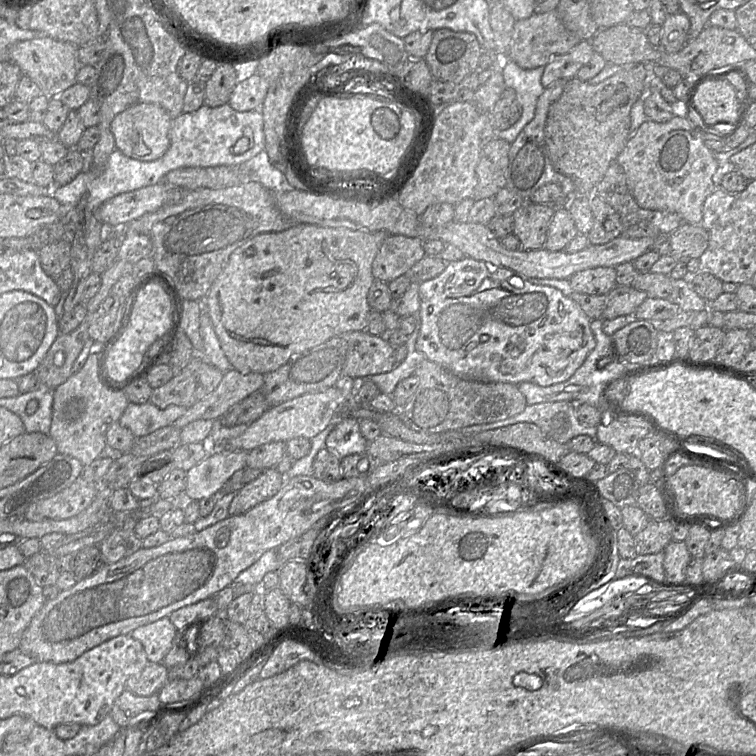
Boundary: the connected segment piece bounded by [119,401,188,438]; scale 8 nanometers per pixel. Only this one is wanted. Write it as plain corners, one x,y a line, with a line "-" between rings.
150,401
141,404
129,402
119,422
137,438
172,425
185,414
187,409
187,407
179,405
160,408

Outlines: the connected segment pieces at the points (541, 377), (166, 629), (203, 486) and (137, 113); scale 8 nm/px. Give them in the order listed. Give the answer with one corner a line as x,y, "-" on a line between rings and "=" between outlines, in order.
470,257
447,262
443,272
430,280
421,282
419,284
419,297
419,335
416,340
416,349
422,353
426,359
466,380
511,383
515,385
528,382
541,387
548,387
570,379
582,366
589,353
596,346
596,340
590,328
592,320
572,298
565,296
561,291
553,287
535,285
525,276
508,268
493,266
=
163,617
136,628
131,635
142,643
148,661
159,663
171,650
176,632
177,629
169,617
=
234,449
212,450
202,461
187,471
185,494
192,500
216,497
226,481
246,466
247,451
=
138,103
117,114
110,130
115,139
116,149
124,155
140,161
154,161
161,158
170,147
169,132
172,121
172,117
161,106

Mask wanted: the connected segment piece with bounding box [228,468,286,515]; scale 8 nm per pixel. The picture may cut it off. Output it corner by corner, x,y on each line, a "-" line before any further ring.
276,468
263,470
258,477
239,489
231,501
229,515
245,513
255,505
274,496
286,481

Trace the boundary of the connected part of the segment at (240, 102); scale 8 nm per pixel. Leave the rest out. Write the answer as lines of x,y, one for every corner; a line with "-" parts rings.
254,73
236,84
229,98
229,105
236,111
245,112
260,109
267,95
268,84

